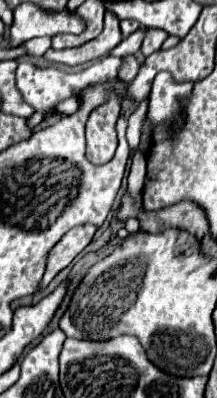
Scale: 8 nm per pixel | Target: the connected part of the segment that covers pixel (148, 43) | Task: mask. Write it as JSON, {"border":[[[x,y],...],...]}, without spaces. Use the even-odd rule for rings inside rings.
{"border":[[[142,28],[142,30],[144,30],[144,40],[142,40],[140,52],[144,56],[150,56],[152,52],[160,50],[162,42],[168,38],[168,32],[166,30],[160,30],[160,28]]]}

